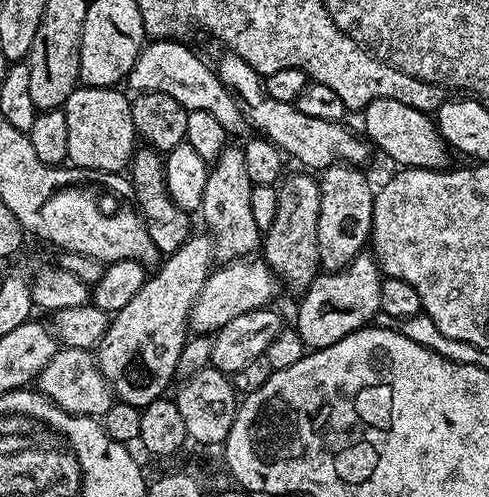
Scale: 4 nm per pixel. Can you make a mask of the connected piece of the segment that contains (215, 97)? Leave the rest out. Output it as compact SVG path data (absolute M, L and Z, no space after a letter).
M180 40L149 41L138 60L134 60L134 68L130 68L126 86L136 94L162 92L166 96L174 96L174 100L178 100L178 104L182 104L187 111L210 112L229 136L236 136L240 129L245 129L246 119L240 103L224 87L215 69L211 65L207 66Z

